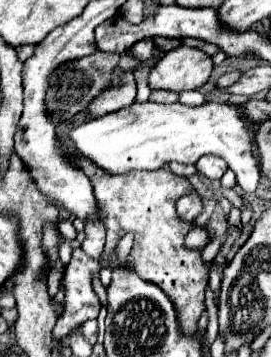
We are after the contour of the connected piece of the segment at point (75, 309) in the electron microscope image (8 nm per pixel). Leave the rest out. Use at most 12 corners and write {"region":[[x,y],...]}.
{"region":[[74,249],[64,268],[66,312],[54,338],[94,320],[100,300],[92,278],[100,262]]}

